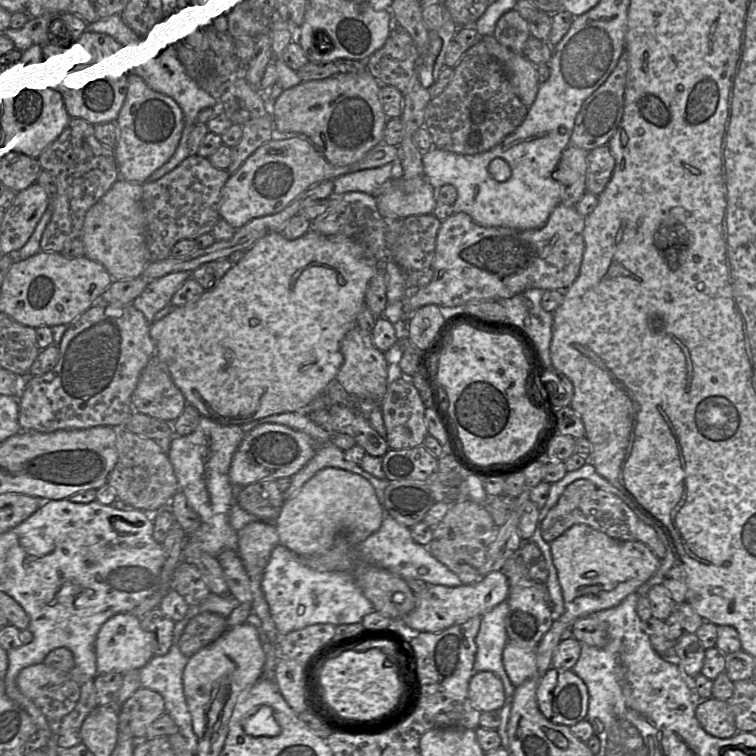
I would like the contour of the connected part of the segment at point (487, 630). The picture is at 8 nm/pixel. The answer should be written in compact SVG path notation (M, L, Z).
M503 601L481 617L479 630L475 637L475 658L473 672L490 671L495 673L502 681L505 703L499 709L500 724L497 733L501 746L509 750L507 726L510 716L512 697L515 687L507 676L502 653L508 642L505 629L505 619L509 611L508 601Z

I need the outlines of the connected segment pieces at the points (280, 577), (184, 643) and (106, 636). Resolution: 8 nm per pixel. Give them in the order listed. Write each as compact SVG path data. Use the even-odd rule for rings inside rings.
M278 544L272 550L269 562L263 574L261 587L269 605L270 614L279 637L314 624L329 623L337 627L344 624L361 623L365 615L375 611L372 603L364 596L358 586L352 572L319 572L304 566L298 557L299 555L287 547Z
M203 612L189 620L179 640L182 654L190 658L200 649L216 641L229 629L225 617Z
M118 613L109 618L100 628L95 641L97 674L121 672L123 674L141 669L155 656L153 652L153 635L141 627L141 618Z

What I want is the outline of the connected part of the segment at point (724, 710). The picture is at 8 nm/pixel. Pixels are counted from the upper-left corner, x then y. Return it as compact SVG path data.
M714 697L700 700L696 717L703 729L714 737L730 738L738 732L734 713L725 700Z

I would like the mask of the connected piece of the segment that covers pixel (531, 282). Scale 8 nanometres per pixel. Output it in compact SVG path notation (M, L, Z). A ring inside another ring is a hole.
M558 204L545 225L539 229L516 230L506 227L483 227L463 212L455 213L441 222L431 268L433 278L429 284L413 289L405 298L405 320L418 308L435 304L439 307L463 306L471 300L500 300L511 298L528 289L564 291L579 274L583 252L585 217L574 206Z

